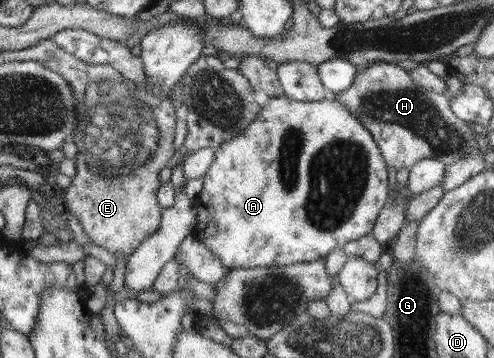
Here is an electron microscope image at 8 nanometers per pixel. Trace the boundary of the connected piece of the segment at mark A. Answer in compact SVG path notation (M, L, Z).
M283 95L282 97L270 97L268 102L261 108L257 118L243 130L239 136L231 138L227 142L222 142L214 151L214 160L202 178L203 190L199 192L197 199L199 206L203 210L199 212L199 222L193 235L203 242L207 249L211 249L215 255L219 256L223 266L238 268L257 268L271 265L283 266L301 262L311 262L313 260L325 261L327 254L331 250L343 248L348 241L363 238L365 234L371 233L377 216L381 214L381 208L385 206L389 197L389 186L387 179L387 164L381 154L380 146L375 143L373 135L367 131L361 121L337 99L323 99L322 101L296 101Z

